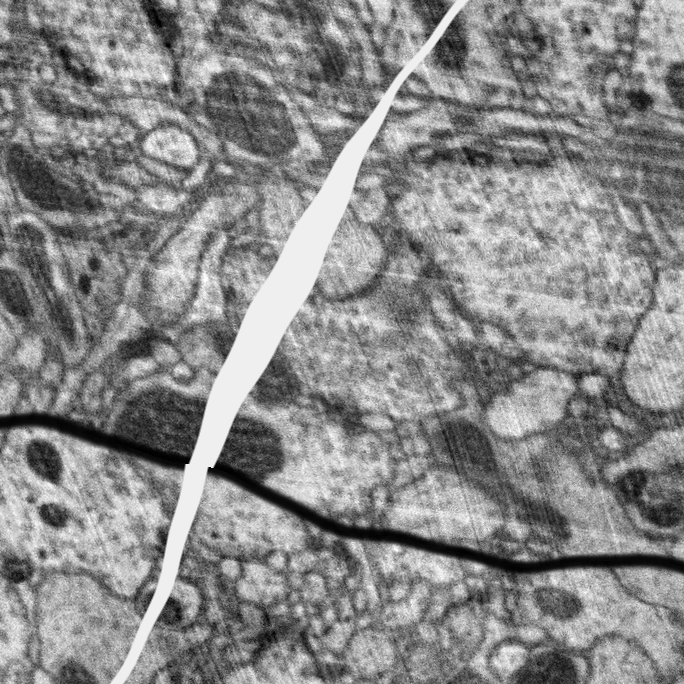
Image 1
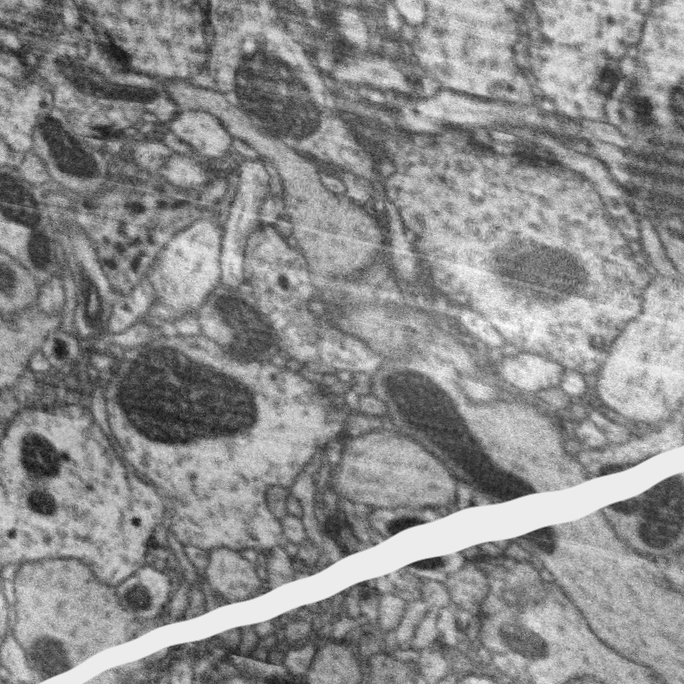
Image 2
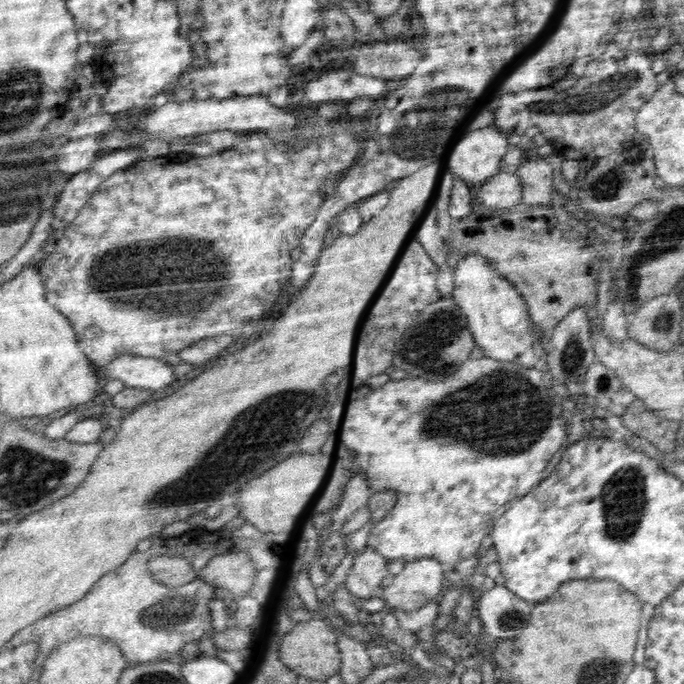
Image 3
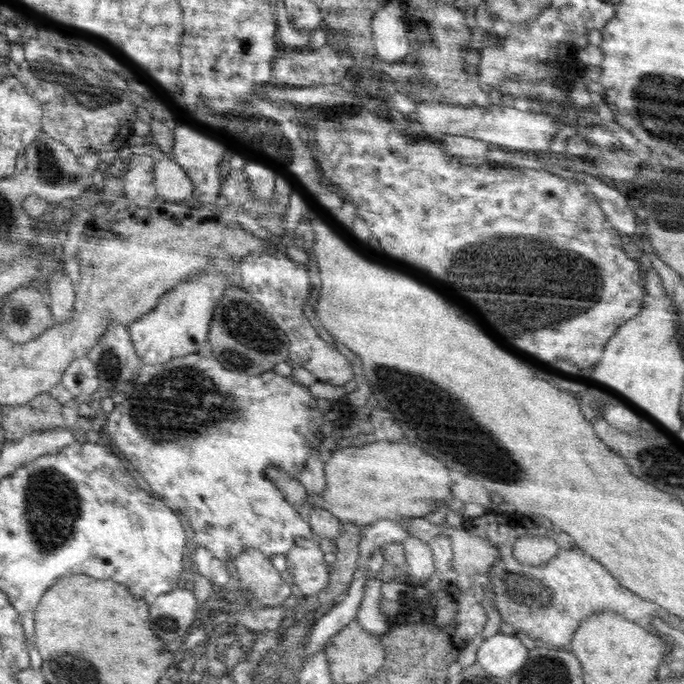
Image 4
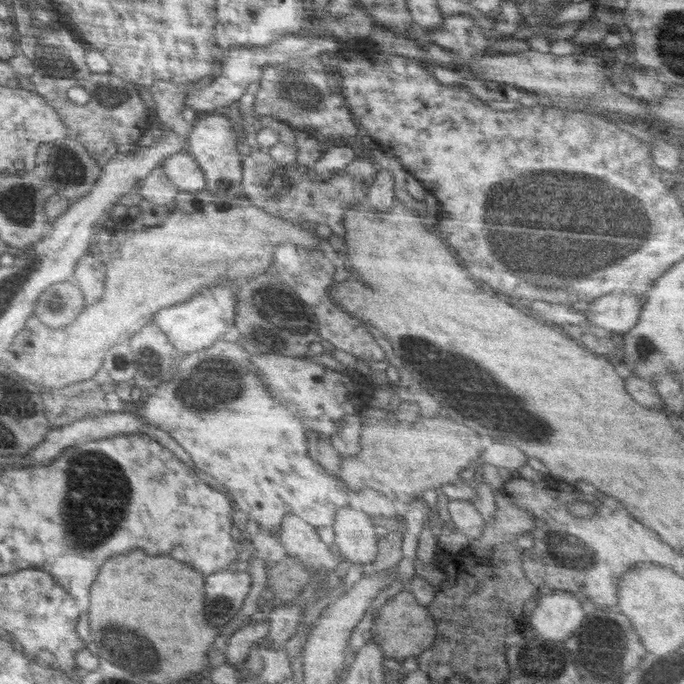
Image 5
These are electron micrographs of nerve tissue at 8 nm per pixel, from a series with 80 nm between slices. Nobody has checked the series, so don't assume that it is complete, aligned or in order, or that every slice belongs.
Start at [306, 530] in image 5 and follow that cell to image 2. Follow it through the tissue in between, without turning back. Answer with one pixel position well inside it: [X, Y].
[227, 572]

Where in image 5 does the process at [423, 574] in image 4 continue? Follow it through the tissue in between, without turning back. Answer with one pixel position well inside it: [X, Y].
[469, 522]

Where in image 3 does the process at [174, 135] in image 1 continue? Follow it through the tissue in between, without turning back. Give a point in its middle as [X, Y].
[478, 154]

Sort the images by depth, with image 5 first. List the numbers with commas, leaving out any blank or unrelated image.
5, 4, 3, 2, 1

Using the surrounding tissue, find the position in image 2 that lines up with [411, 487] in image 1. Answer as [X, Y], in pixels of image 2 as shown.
[373, 442]

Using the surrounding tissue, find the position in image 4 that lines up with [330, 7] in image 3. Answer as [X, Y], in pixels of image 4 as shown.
[354, 14]

